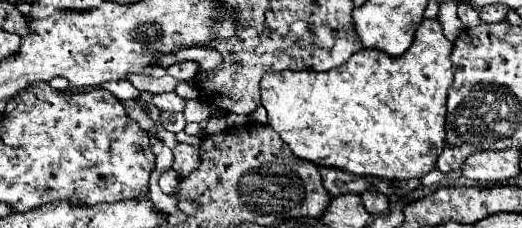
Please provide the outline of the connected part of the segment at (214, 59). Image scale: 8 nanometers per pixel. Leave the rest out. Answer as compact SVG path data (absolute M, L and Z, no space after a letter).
M196 47L196 49L182 49L174 55L178 61L184 61L184 59L192 59L192 61L198 61L200 67L204 71L210 71L210 69L216 69L220 63L222 63L222 57L218 51L214 49L204 49L204 47Z

